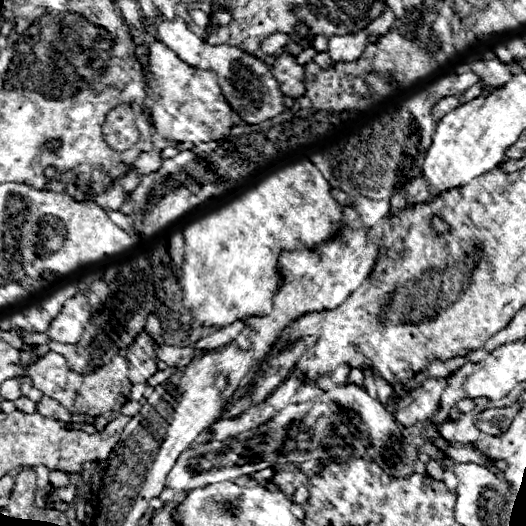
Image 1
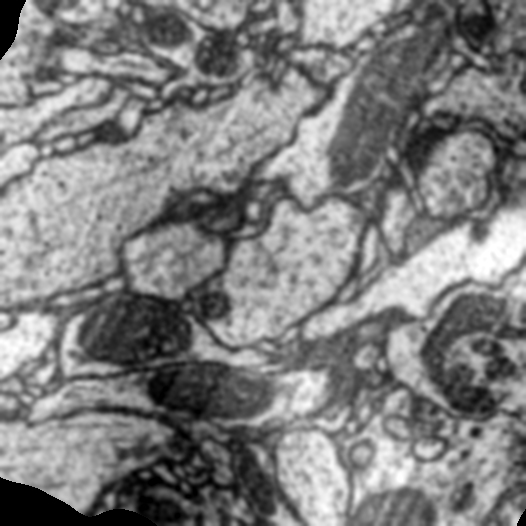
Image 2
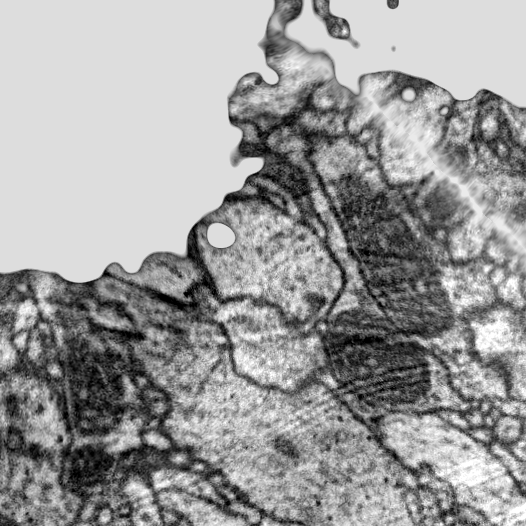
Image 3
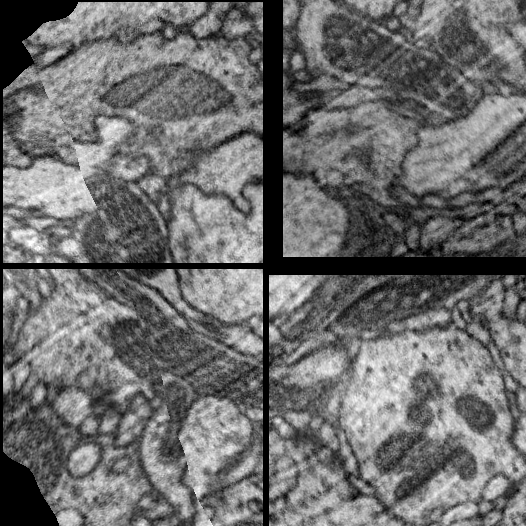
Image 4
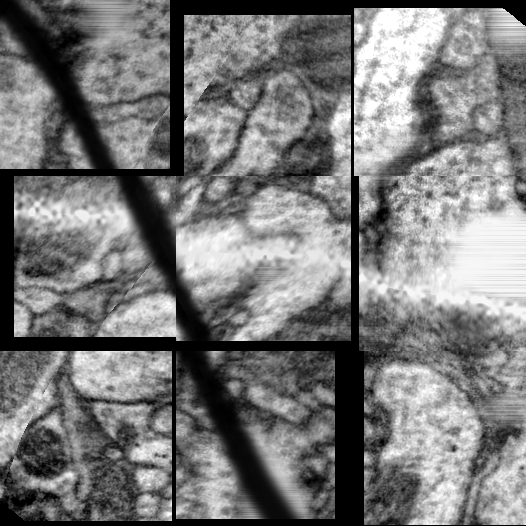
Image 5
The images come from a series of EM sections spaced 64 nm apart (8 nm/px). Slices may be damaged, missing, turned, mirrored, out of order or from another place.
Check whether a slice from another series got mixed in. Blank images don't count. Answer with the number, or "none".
5

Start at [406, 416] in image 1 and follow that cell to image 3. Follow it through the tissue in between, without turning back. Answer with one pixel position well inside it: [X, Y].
[164, 478]

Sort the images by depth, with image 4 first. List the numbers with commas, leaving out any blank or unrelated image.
4, 1, 3, 2

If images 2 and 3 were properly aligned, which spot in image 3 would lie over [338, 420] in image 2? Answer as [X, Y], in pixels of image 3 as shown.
[367, 129]

